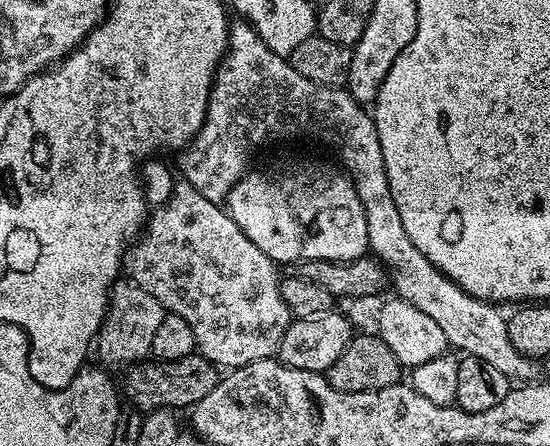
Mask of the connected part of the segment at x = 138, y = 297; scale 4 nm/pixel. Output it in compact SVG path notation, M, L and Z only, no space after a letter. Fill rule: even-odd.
M130 279L116 280L109 294L107 313L103 316L103 323L100 325L97 334L97 349L99 345L99 357L104 361L102 364L104 366L119 365L122 361L138 363L144 360L150 354L153 335L157 333L157 327L161 327L164 316L165 310L163 305L157 303L157 299L153 299L153 295L149 295L149 291L137 287L135 282Z

